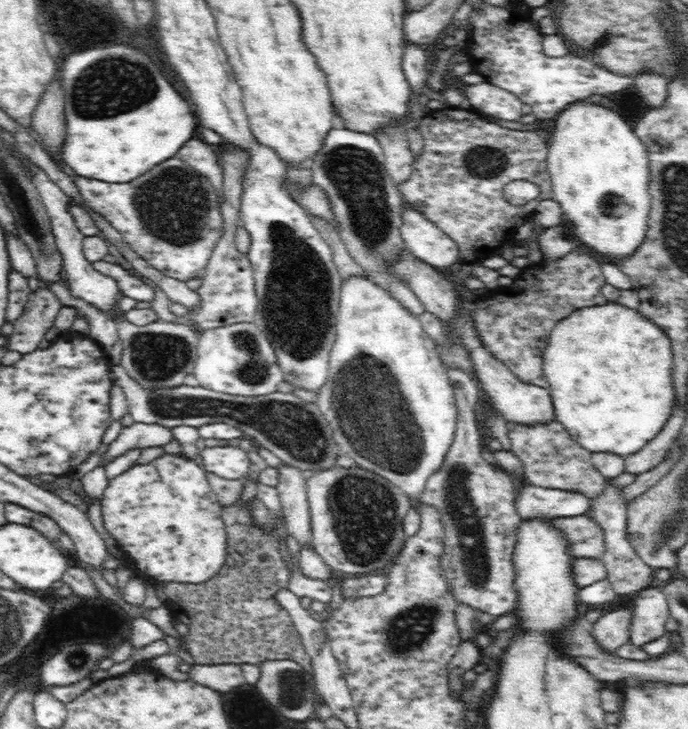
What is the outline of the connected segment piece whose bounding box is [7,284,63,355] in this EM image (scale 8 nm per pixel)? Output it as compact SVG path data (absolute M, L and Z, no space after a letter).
M40 284L30 290L20 316L13 322L7 348L22 355L39 349L44 333L54 326L62 307L61 300L46 286Z

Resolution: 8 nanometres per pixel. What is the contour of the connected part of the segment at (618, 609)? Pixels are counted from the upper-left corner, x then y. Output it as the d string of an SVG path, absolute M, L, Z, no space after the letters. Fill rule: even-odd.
M615 604L608 607L596 624L589 627L596 641L600 643L604 651L613 653L615 648L629 640L631 630L632 607Z

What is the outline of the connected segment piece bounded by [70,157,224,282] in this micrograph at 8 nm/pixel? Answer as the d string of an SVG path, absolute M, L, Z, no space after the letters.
M172 157L170 162L161 162L162 166L154 166L142 178L133 178L127 183L107 183L98 179L89 179L76 174L71 181L77 194L93 212L103 216L112 228L115 228L129 247L141 256L150 266L170 278L186 282L192 278L202 278L214 245L224 232L221 207L216 203L214 185L202 173L192 170L181 158Z

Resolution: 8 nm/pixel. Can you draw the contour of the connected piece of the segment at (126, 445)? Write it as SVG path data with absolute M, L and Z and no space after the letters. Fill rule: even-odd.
M134 422L130 426L124 426L117 438L107 444L106 450L101 454L99 466L104 467L118 456L124 456L126 452L134 448L148 448L149 446L162 446L173 438L172 430L164 426L149 423Z

